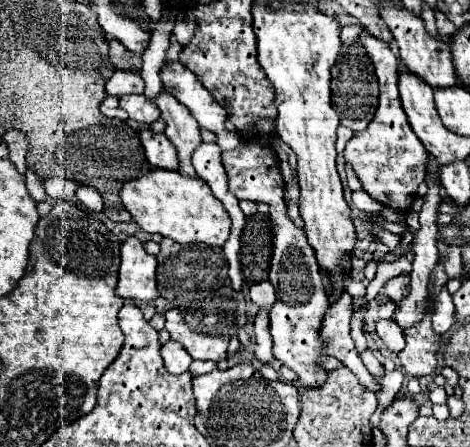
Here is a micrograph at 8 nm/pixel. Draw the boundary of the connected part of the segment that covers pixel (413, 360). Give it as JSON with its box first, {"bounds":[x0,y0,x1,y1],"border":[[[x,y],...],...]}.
{"bounds":[399,311,441,377],"border":[[[431,311],[425,313],[425,319],[415,329],[407,329],[407,333],[403,335],[407,347],[399,353],[399,359],[403,363],[405,373],[413,377],[425,377],[437,373],[437,365],[439,365],[437,351],[441,345],[441,337],[433,333]]]}

